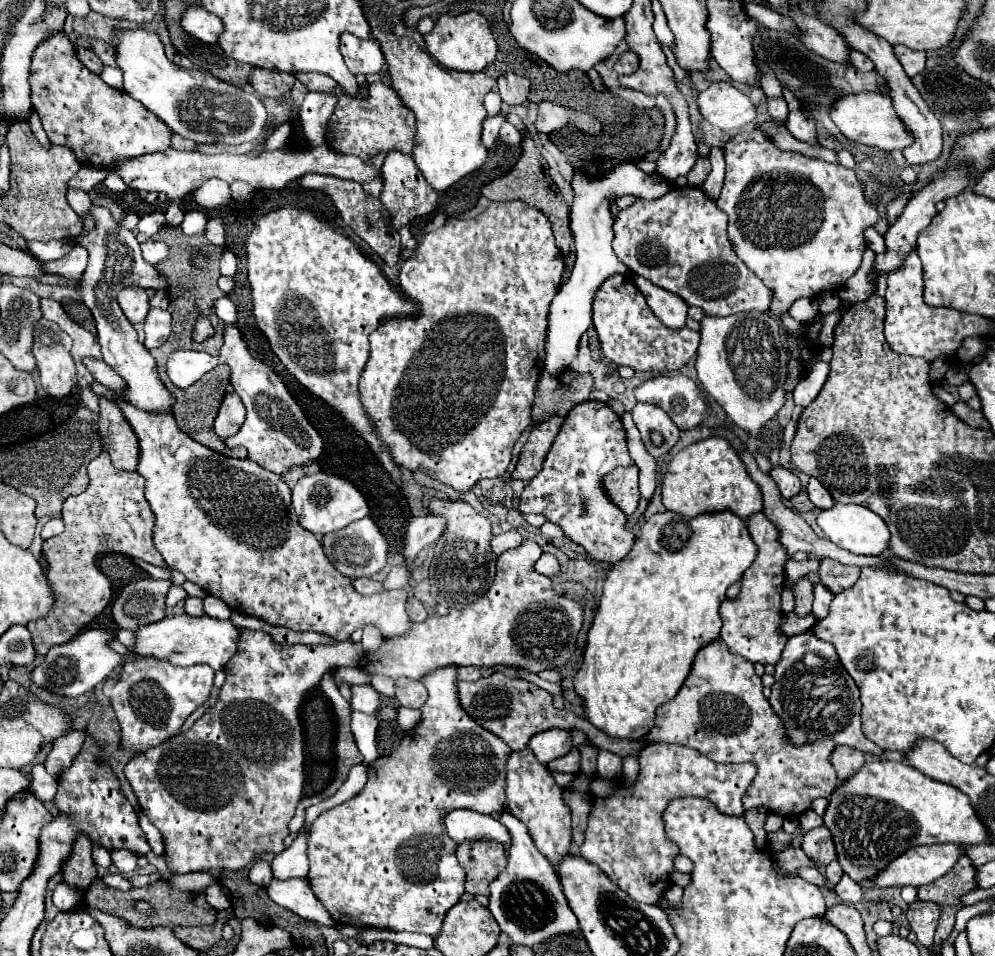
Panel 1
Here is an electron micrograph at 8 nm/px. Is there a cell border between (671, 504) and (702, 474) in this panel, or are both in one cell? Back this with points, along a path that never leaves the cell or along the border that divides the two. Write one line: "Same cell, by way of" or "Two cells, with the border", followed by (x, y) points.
Same cell, by way of (686, 492)

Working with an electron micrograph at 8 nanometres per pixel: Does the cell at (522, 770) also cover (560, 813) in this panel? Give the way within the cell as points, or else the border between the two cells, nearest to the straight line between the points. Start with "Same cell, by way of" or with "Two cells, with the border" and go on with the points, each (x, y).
Same cell, by way of (542, 806)

